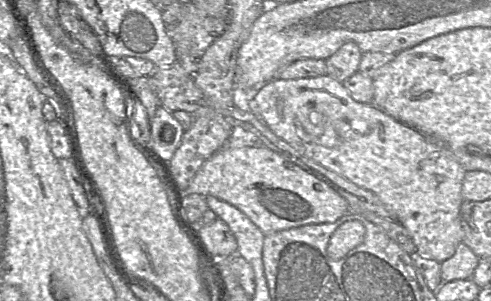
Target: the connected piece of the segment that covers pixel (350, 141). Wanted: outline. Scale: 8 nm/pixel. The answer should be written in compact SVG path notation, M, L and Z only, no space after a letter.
M327 74L298 79L273 78L255 90L250 111L302 155L376 195L409 232L420 255L442 263L463 242L460 208L464 202L462 184L466 170L447 146L430 140L373 104L355 101L341 82Z

